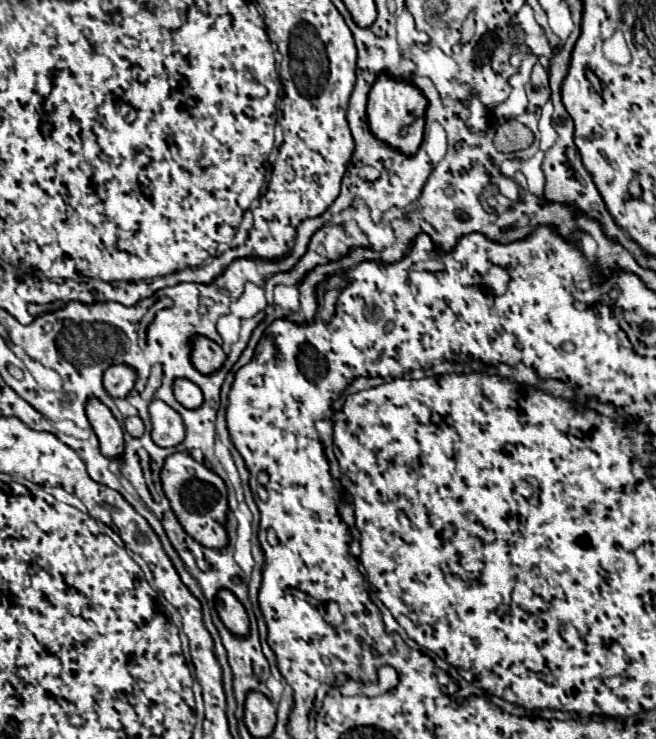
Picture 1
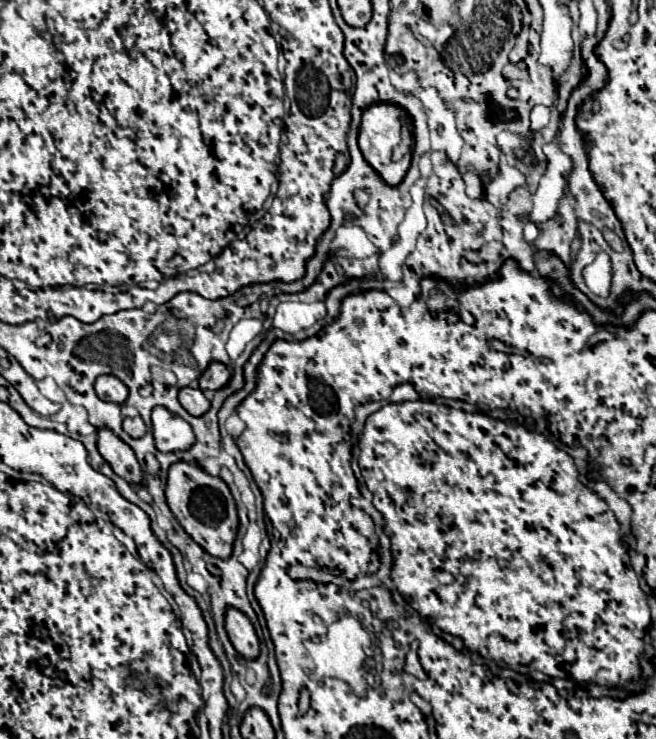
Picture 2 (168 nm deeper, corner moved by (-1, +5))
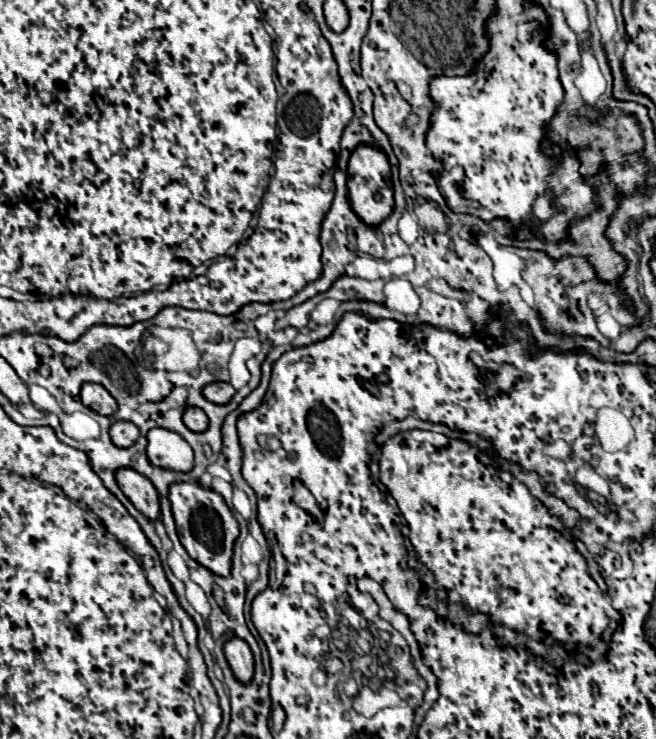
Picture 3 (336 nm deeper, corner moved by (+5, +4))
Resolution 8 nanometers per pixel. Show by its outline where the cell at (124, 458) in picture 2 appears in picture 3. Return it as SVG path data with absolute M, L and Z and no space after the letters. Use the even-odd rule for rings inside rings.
M120 467L116 471L116 483L122 489L122 493L134 503L134 507L142 511L150 521L160 517L158 493L148 477L140 475L136 469Z

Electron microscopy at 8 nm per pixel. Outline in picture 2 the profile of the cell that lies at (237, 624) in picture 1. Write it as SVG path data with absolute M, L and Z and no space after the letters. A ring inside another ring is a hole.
M230 608L226 612L226 632L230 636L232 646L242 654L246 660L254 660L260 654L260 642L254 632L254 626L250 620L236 608Z

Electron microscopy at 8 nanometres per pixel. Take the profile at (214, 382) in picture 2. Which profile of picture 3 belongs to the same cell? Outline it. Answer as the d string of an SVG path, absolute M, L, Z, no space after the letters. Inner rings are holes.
M216 381L216 383L208 383L204 389L202 389L204 397L212 403L228 403L232 399L232 395L236 393L236 389L230 385L230 383L224 383L224 381Z

